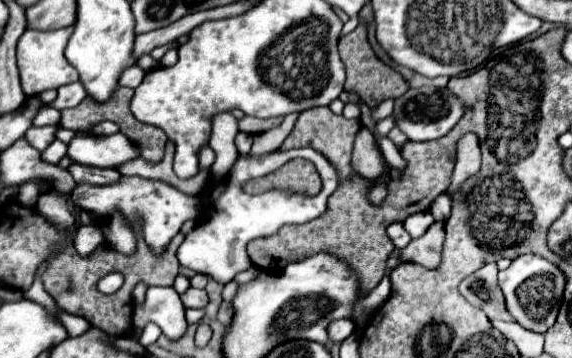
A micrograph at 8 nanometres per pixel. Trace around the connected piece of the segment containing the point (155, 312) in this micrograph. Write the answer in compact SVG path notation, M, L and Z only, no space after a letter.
M148 287L146 305L136 309L132 321L138 329L152 321L168 339L178 339L186 331L184 305L172 287Z

